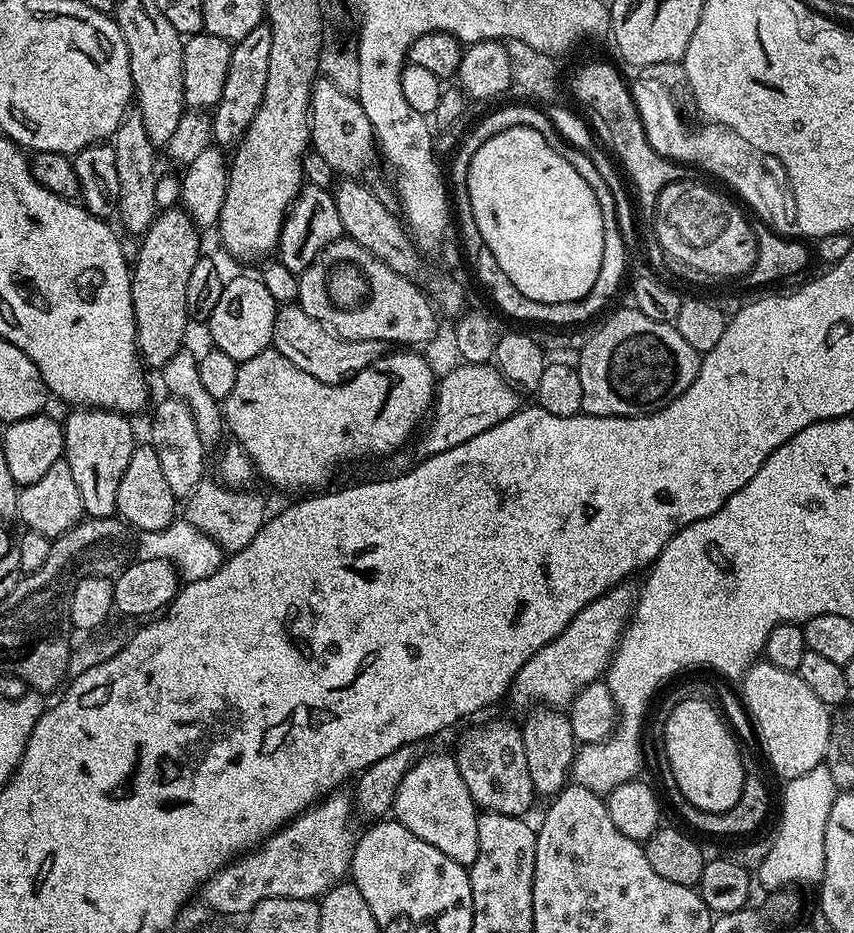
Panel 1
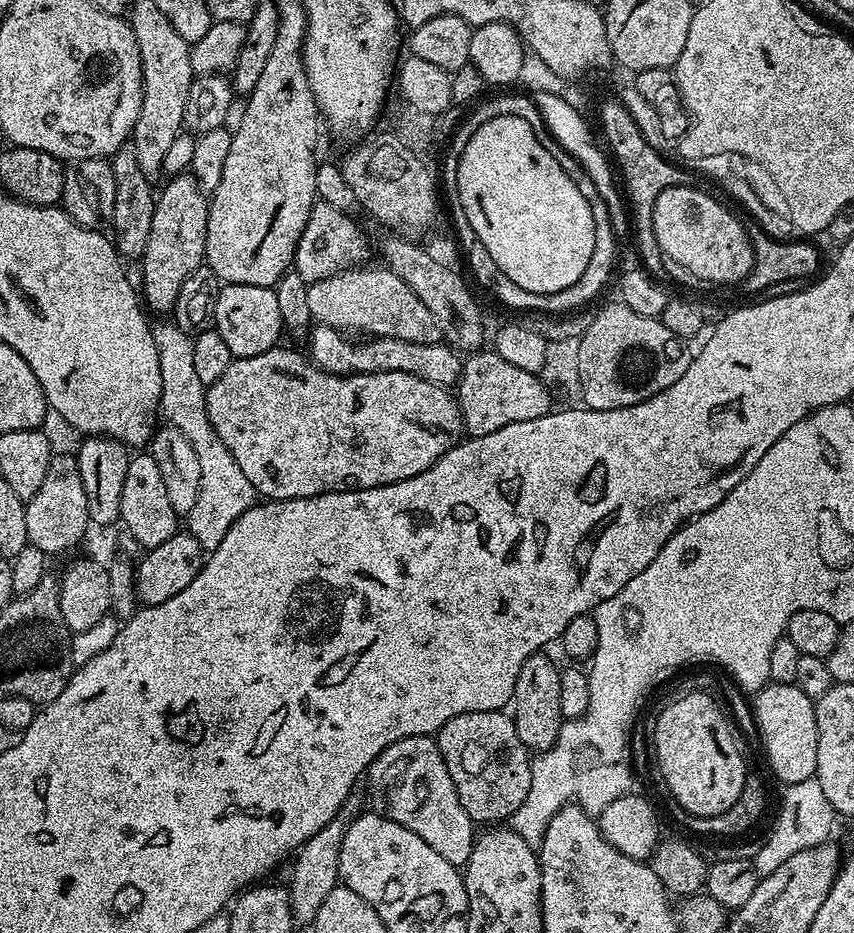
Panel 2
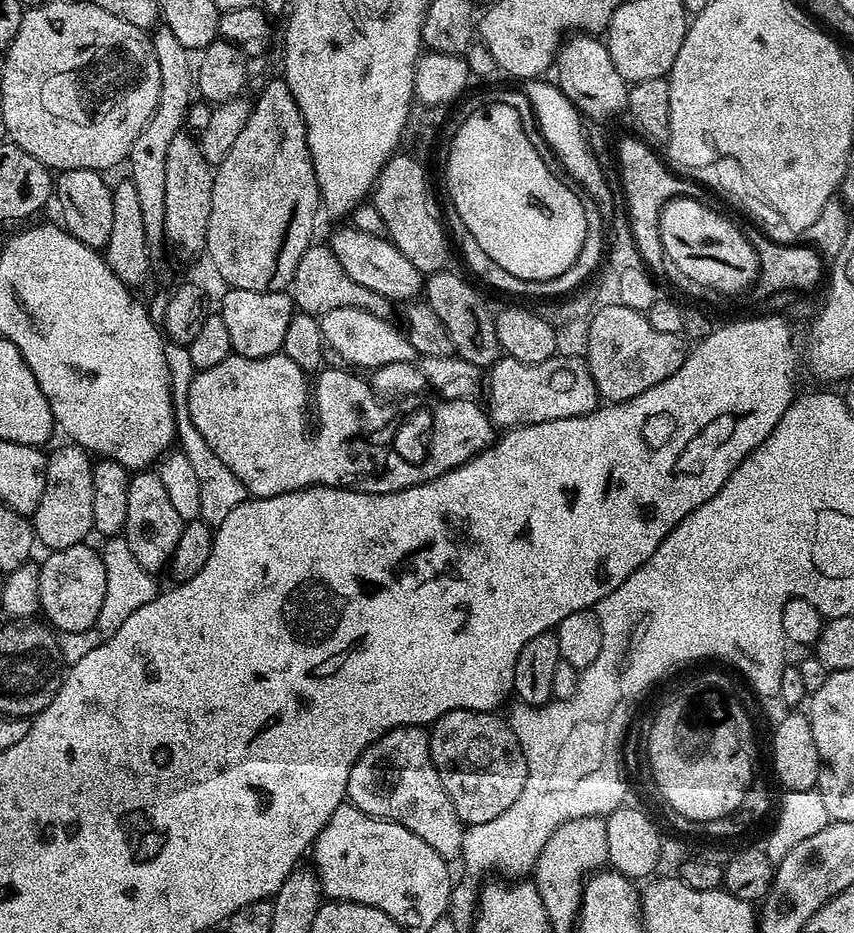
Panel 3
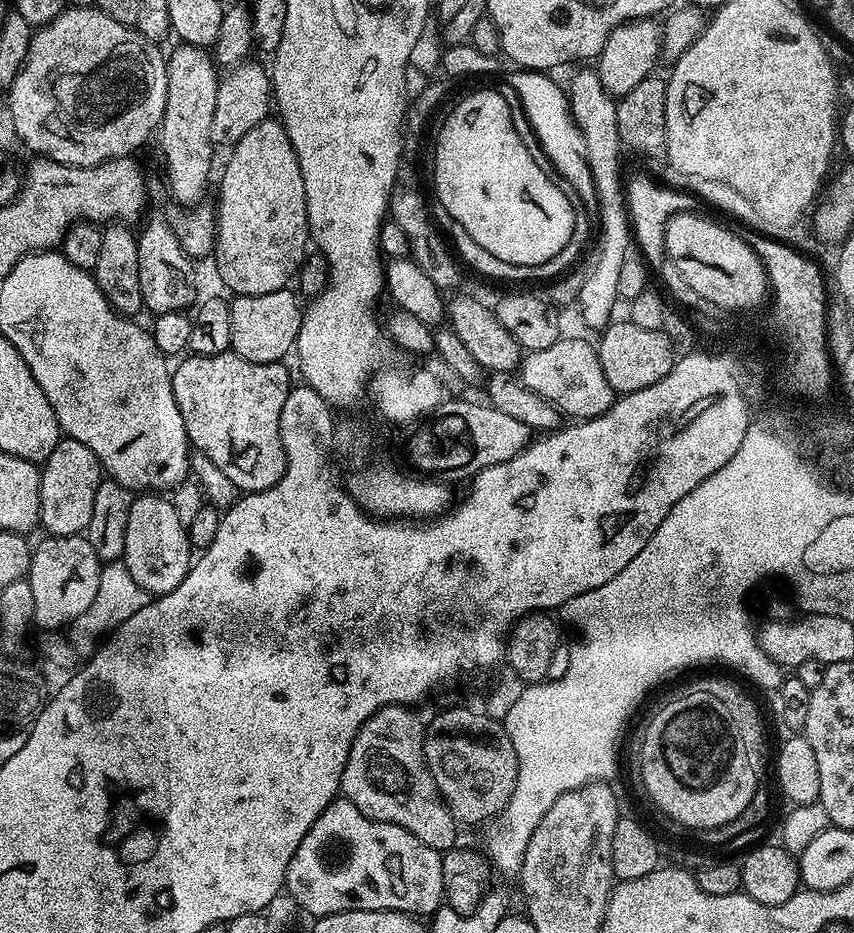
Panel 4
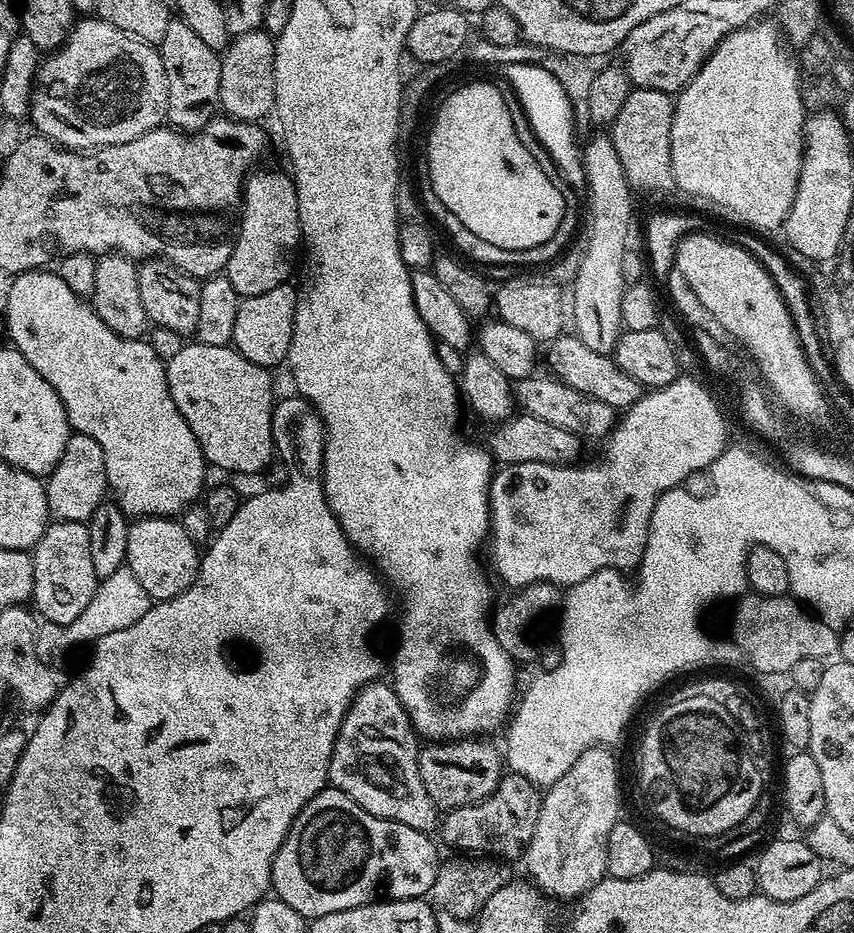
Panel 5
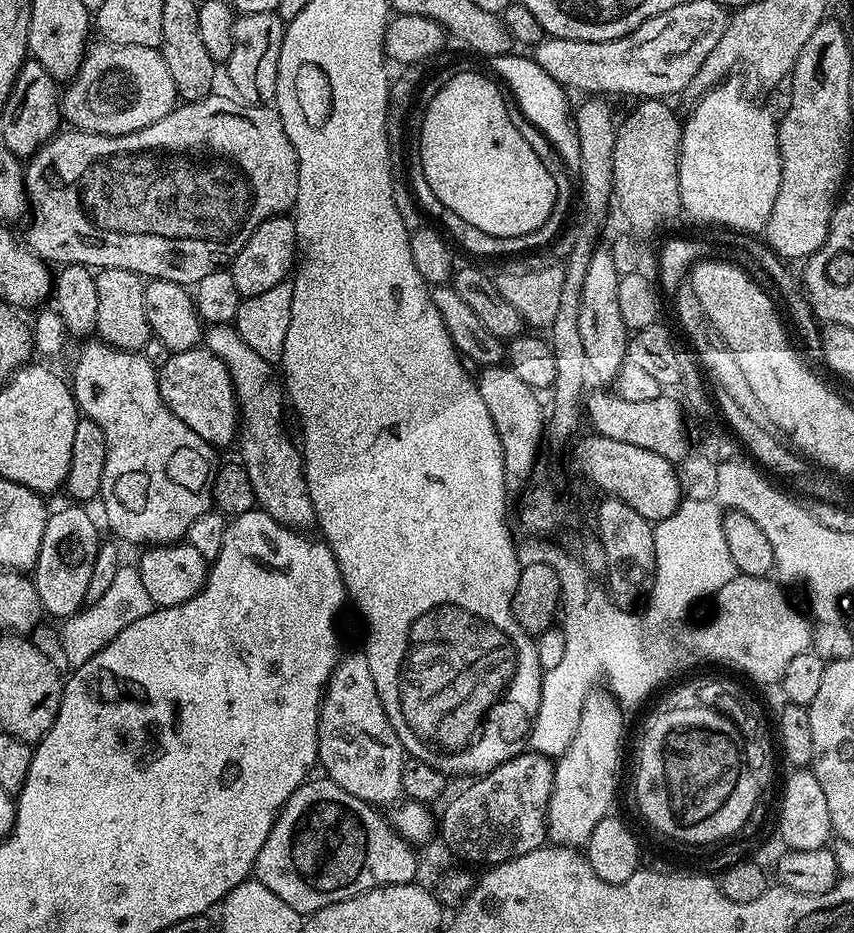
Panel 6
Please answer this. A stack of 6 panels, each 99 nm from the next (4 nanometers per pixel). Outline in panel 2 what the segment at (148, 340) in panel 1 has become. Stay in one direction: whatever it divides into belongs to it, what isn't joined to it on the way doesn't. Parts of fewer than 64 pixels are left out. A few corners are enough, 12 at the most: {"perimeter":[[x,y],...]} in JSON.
{"perimeter":[[188,170],[159,189],[142,300],[171,313],[205,263],[209,197]]}

